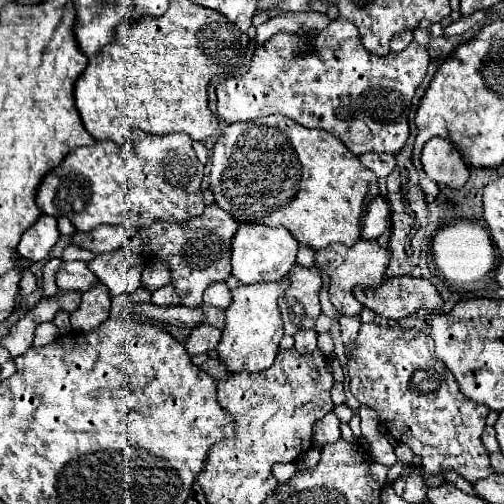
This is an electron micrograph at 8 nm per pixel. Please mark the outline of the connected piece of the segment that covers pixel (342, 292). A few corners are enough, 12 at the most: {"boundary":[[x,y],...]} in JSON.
{"boundary":[[360,239],[316,253],[330,277],[330,301],[344,317],[364,309],[354,285],[387,278],[388,249]]}

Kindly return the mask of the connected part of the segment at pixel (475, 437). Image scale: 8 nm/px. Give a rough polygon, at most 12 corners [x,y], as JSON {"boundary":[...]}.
{"boundary":[[362,323],[352,395],[428,473],[494,473],[430,335]]}

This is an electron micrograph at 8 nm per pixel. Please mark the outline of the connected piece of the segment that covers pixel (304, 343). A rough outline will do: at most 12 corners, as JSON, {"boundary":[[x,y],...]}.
{"boundary":[[316,331],[294,335],[300,353],[316,351]]}

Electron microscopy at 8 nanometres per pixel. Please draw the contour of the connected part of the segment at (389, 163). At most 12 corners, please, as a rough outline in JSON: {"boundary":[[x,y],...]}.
{"boundary":[[364,153],[362,165],[378,177],[388,177],[396,167],[390,153]]}

